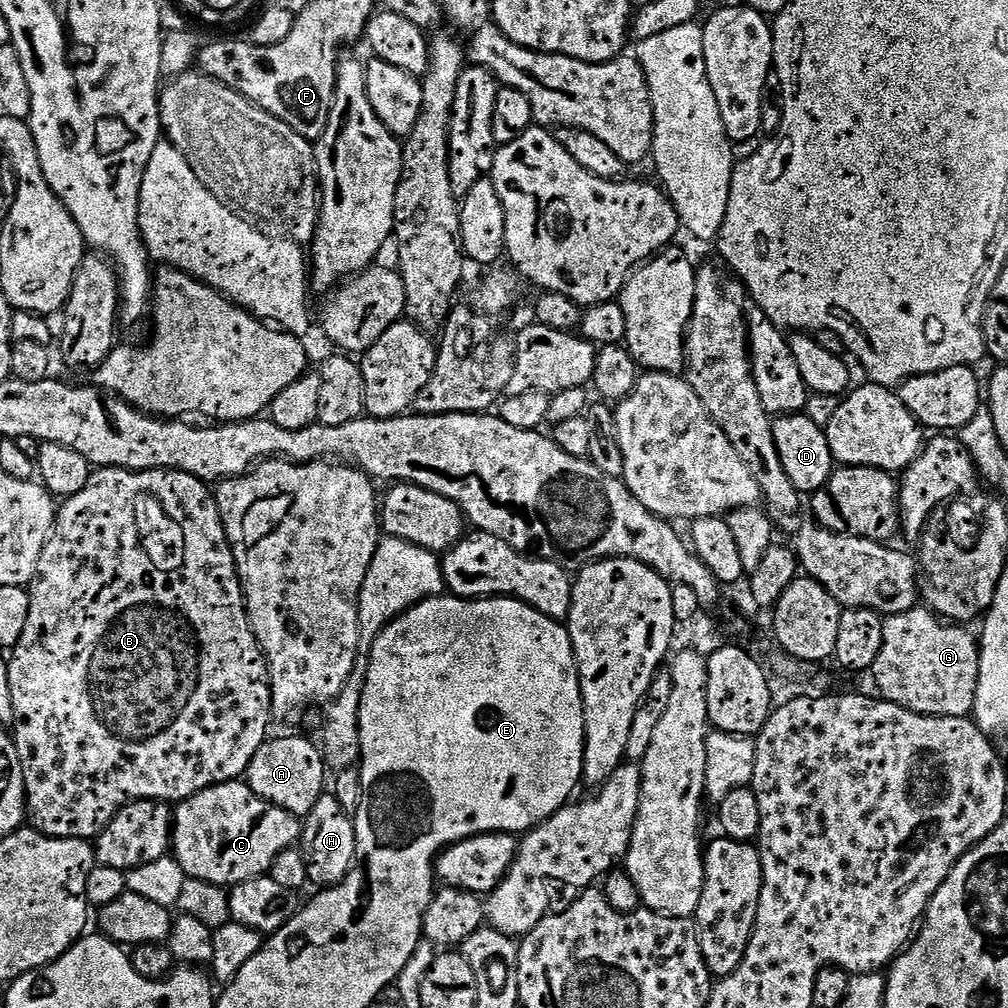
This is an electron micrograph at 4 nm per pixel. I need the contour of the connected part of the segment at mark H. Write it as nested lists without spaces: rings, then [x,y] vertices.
[[[333,794],[320,796],[318,802],[314,802],[314,810],[310,810],[308,815],[303,817],[302,835],[298,844],[304,854],[309,885],[317,884],[315,887],[323,890],[331,888],[333,884],[341,884],[356,863],[356,826],[353,817],[348,816]]]

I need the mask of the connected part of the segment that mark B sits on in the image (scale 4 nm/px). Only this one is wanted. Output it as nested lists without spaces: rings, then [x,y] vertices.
[[[96,468],[86,482],[86,486],[82,490],[78,490],[78,494],[67,497],[59,505],[56,513],[56,526],[42,550],[42,558],[38,558],[38,570],[31,582],[28,597],[30,598],[30,615],[26,617],[26,630],[22,630],[22,638],[18,638],[15,648],[11,649],[8,673],[10,674],[10,698],[14,698],[12,724],[18,746],[18,758],[22,758],[22,778],[28,799],[27,819],[30,821],[31,827],[38,832],[43,832],[45,836],[57,836],[63,840],[91,841],[100,835],[101,828],[106,827],[110,813],[124,807],[130,800],[158,800],[161,802],[188,800],[202,790],[213,788],[215,784],[228,784],[232,780],[240,780],[247,773],[254,754],[258,754],[258,750],[263,746],[265,740],[269,739],[268,727],[274,723],[272,683],[268,673],[268,659],[264,657],[264,651],[260,649],[260,643],[248,617],[248,607],[244,601],[244,591],[240,585],[236,559],[216,505],[216,497],[213,489],[205,481],[194,478],[185,472],[177,472],[174,468],[155,468],[149,472],[132,472],[128,468]]]

